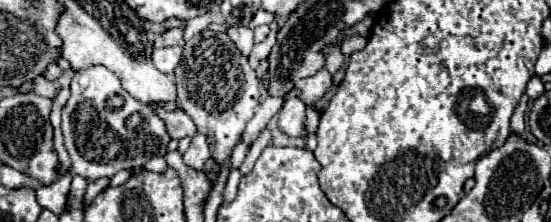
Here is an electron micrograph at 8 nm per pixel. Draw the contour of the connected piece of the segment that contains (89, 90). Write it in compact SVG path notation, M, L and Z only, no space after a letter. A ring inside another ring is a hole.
M91 66L75 72L71 80L71 98L63 108L61 128L65 148L71 156L71 172L87 180L103 176L111 178L123 168L143 166L149 158L163 156L171 140L163 120L147 104L127 94L119 78L105 66ZM115 94L123 98L121 108L111 106L111 98Z

